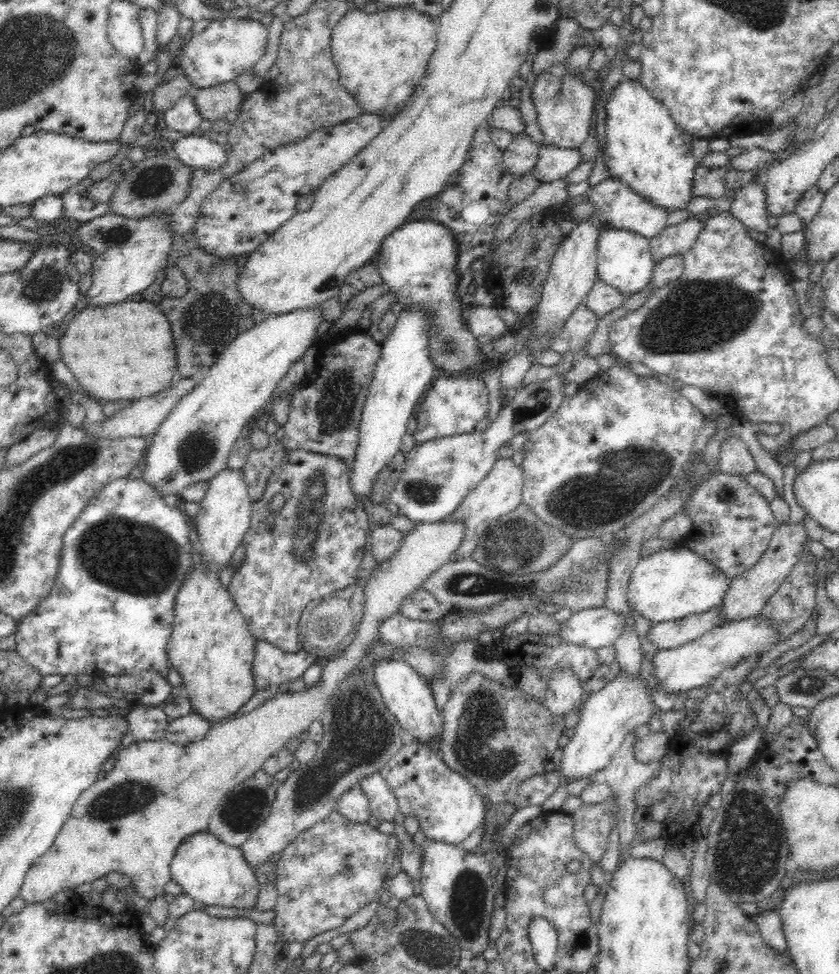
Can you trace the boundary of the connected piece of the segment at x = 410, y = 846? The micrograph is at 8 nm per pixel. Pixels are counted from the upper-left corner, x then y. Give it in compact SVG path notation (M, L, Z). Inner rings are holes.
M392 821L394 826L394 833L397 836L399 842L402 842L403 850L401 855L401 871L408 874L408 877L413 880L412 895L421 894L421 863L422 862L422 851L420 847L414 845L412 837L406 832L403 824L398 824Z

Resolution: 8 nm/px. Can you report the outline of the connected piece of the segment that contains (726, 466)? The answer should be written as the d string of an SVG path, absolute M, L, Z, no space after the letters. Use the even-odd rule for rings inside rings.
M732 432L724 434L722 444L720 444L717 470L744 477L756 470L756 464L748 447L737 434Z

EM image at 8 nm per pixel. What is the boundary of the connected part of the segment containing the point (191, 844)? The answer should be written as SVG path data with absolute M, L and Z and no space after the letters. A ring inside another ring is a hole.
M207 830L190 834L176 846L171 860L171 880L176 881L182 892L204 906L222 906L222 908L254 908L256 896L260 890L257 876L244 861L240 848L225 845L219 838Z

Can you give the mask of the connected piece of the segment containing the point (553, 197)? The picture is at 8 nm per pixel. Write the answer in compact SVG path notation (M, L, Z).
M562 179L540 184L533 194L510 208L496 229L496 236L506 240L520 226L521 222L533 214L557 208L563 204L569 198L567 196L568 186Z

